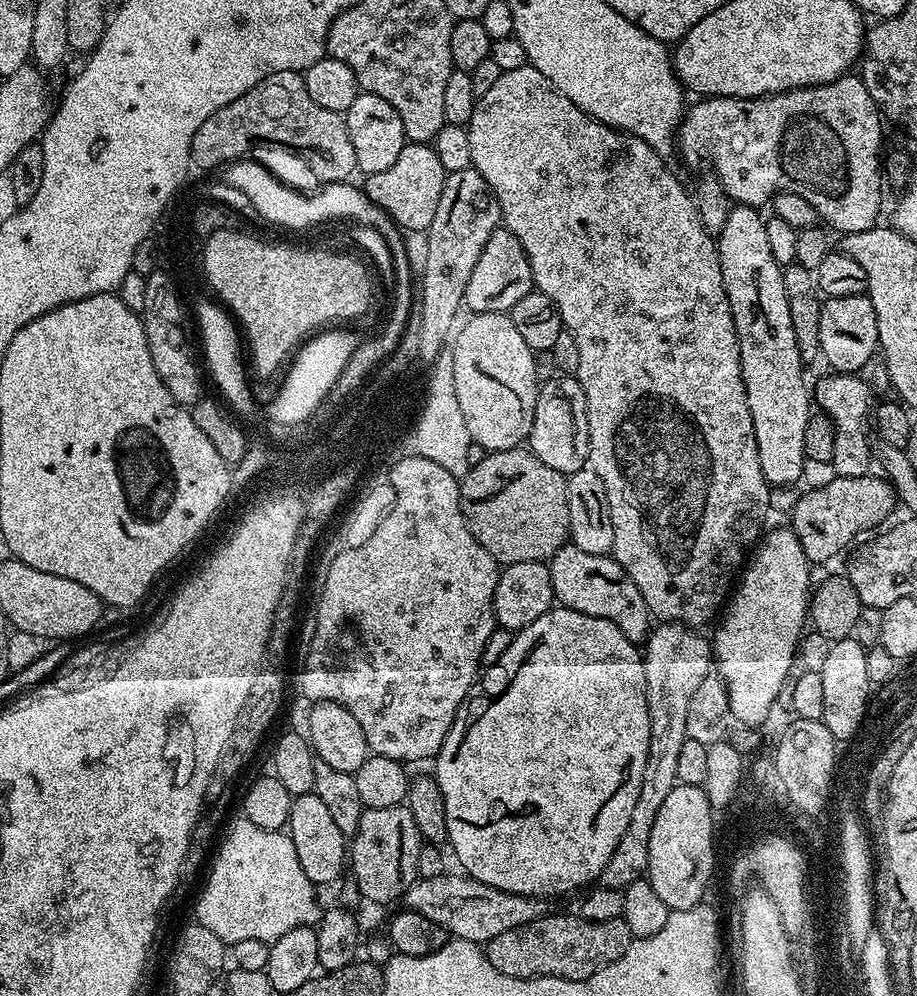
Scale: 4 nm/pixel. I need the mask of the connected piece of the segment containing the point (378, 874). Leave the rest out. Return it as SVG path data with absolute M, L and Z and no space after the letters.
M407 810L364 811L358 822L358 830L350 840L350 876L356 880L363 899L368 902L373 900L376 904L384 904L387 900L399 901L419 877L418 854L421 847L420 831L418 826L414 826L414 818Z

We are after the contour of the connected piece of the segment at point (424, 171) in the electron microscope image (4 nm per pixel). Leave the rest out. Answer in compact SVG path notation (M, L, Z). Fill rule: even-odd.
M405 143L402 154L387 168L378 170L378 174L363 177L362 189L403 231L427 232L430 222L434 222L434 213L438 210L438 201L442 199L445 170L438 159L435 147L431 143Z

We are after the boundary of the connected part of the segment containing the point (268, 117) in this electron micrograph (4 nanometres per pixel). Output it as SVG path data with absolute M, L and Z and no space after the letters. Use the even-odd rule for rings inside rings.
M282 70L278 74L270 74L258 86L246 90L242 98L234 98L222 110L210 114L202 126L194 134L190 145L190 160L193 165L201 164L204 168L216 168L227 166L233 161L240 160L240 152L248 148L248 140L256 140L256 136L268 136L268 140L284 140L285 146L290 146L292 151L304 155L308 164L320 172L322 185L347 181L351 172L357 171L356 159L354 158L354 145L350 142L350 134L346 130L346 122L343 115L334 110L322 110L314 98L306 90L306 82L303 75L290 70Z

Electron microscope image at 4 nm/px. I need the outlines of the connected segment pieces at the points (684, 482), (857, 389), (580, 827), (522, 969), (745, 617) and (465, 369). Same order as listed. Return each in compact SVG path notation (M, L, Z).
M529 63L523 64L518 70L500 73L494 86L477 99L476 109L466 127L470 138L471 167L476 168L478 174L482 174L482 178L491 186L500 207L503 227L508 228L514 238L518 238L530 262L535 291L546 294L546 298L554 302L564 323L564 330L574 334L574 342L578 345L578 370L575 377L580 381L582 394L586 394L586 422L590 430L588 464L598 474L598 478L602 478L602 486L606 486L610 522L614 522L611 555L620 563L622 570L634 578L634 586L642 590L642 598L646 598L649 613L657 621L699 629L699 624L706 623L716 611L721 611L745 563L746 553L761 539L760 527L768 512L770 492L770 486L762 474L762 462L758 462L758 442L754 438L754 422L746 402L746 386L740 365L740 343L722 282L722 266L716 240L702 226L702 218L698 218L691 191L687 187L684 189L679 178L664 165L667 164L665 157L659 156L650 145L642 142L642 138L607 128L594 117L578 110L570 98L562 95Z
M841 372L827 375L817 382L816 388L814 384L814 400L815 403L817 400L820 404L828 404L826 415L832 419L836 427L832 465L837 476L867 476L871 469L868 467L873 467L874 464L869 424L870 405L873 403L872 388L860 374Z
M553 607L546 614L542 614L542 618L538 618L530 626L526 626L523 630L515 633L510 646L506 650L506 654L502 654L502 658L498 658L498 662L489 664L483 669L478 683L469 692L468 699L465 700L463 706L458 710L458 714L446 734L445 741L442 742L440 752L434 757L434 764L436 764L434 775L438 786L442 790L442 802L444 803L444 813L446 814L447 843L449 845L452 844L452 852L456 855L457 862L464 867L461 869L471 876L472 879L482 882L486 886L494 886L498 890L506 890L510 894L539 896L541 898L564 896L567 892L576 892L579 888L586 887L591 880L592 883L599 881L606 862L610 862L610 854L614 854L614 850L622 838L622 833L625 832L626 825L630 822L630 814L634 810L634 802L638 802L638 790L642 786L642 774L646 770L646 758L649 750L650 710L646 702L646 670L644 669L641 649L637 645L632 644L630 638L626 638L626 634L622 634L622 630L618 630L618 626L614 626L614 622L610 622L606 618L594 618L590 614L582 614L569 608Z
M549 914L529 924L514 926L506 934L498 934L498 938L488 941L486 951L490 966L507 976L523 980L539 976L585 980L602 970L602 966L622 958L633 939L630 926L626 926L623 918L585 920L576 914Z
M788 526L776 528L768 537L767 536L768 533L759 541L755 551L751 553L750 559L747 561L746 567L743 569L742 575L739 577L738 583L735 585L734 591L727 601L726 611L723 613L723 616L725 615L724 621L721 622L720 629L716 632L716 637L713 635L710 640L715 671L724 679L724 685L728 691L728 711L731 719L733 721L741 720L744 724L760 724L771 714L772 707L776 704L776 695L778 695L783 688L785 691L786 685L789 683L790 675L788 676L788 671L791 670L792 664L794 668L794 665L797 663L800 637L804 635L806 631L806 621L809 619L808 606L810 603L810 584L808 588L808 568L810 569L810 562L802 550L802 544L798 542L798 538L793 534L791 527Z
M478 312L467 318L469 320L464 325L459 325L451 341L450 351L454 362L454 391L458 394L458 406L462 406L462 415L466 418L466 427L470 429L472 443L484 446L489 453L521 447L534 426L534 406L538 391L534 370L536 357L530 346L526 346L522 334L514 330L511 315L502 312Z

